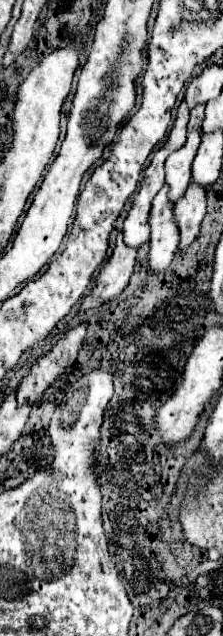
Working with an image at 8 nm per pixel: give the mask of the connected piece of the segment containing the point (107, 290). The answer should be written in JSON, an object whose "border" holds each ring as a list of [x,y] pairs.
{"border":[[[118,235],[116,249],[108,259],[108,263],[102,265],[102,271],[96,279],[96,287],[92,289],[92,293],[84,297],[80,311],[86,313],[90,309],[98,309],[104,303],[116,299],[126,289],[130,275],[134,271],[134,263],[136,263],[136,249],[126,247],[122,235]]]}

